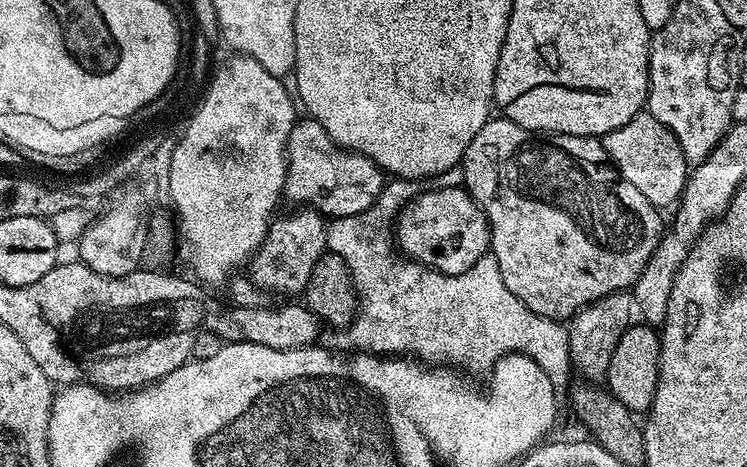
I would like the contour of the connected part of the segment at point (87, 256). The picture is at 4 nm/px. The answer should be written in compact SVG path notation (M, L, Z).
M124 192L100 217L93 219L81 234L78 241L80 248L79 263L85 264L90 270L94 270L103 276L110 278L122 278L126 274L137 271L141 267L140 259L146 256L146 247L149 239L149 221L144 218L144 204L140 201L140 196L136 192Z

